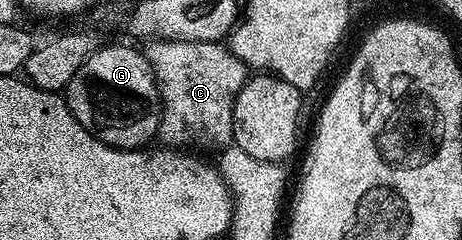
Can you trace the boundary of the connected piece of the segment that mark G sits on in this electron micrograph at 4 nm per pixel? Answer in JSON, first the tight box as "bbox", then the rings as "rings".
{"bbox":[65,45,163,150],"rings":[[[100,45],[99,49],[89,56],[89,60],[85,60],[81,68],[77,68],[73,80],[69,80],[65,97],[67,107],[80,124],[105,144],[115,146],[118,150],[137,150],[146,147],[147,141],[158,135],[163,103],[159,101],[159,84],[155,81],[155,74],[142,49],[134,50],[131,46]]]}

